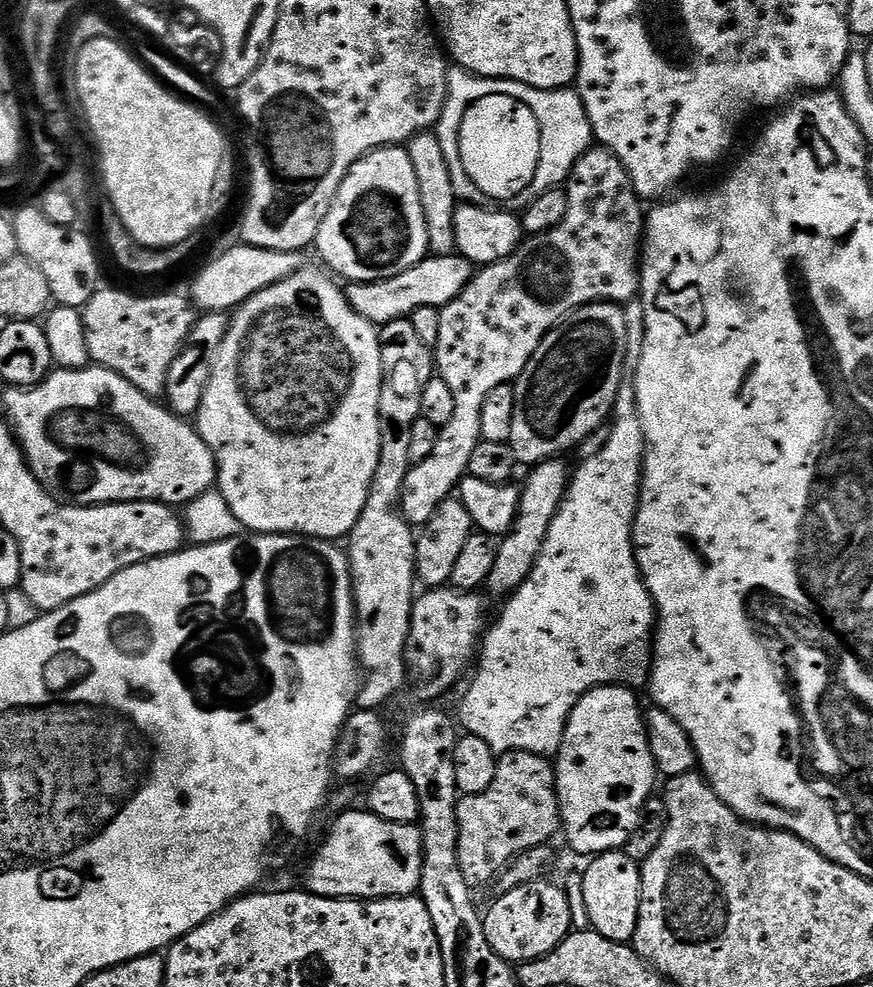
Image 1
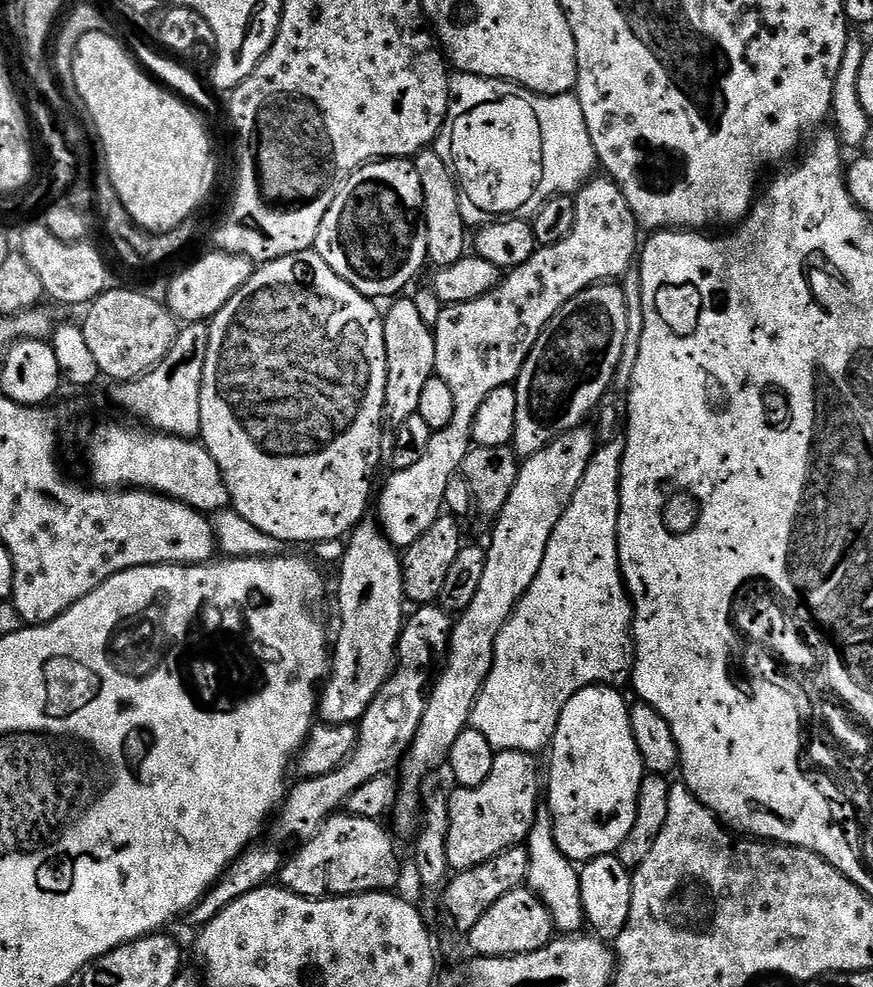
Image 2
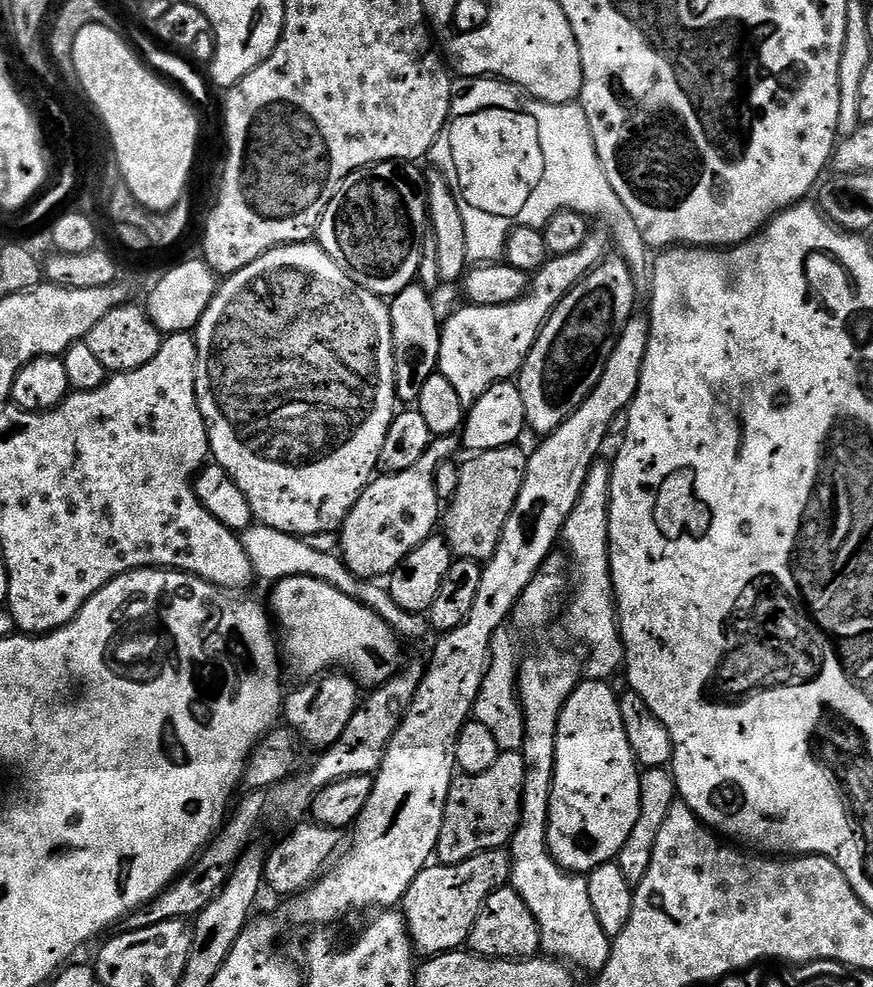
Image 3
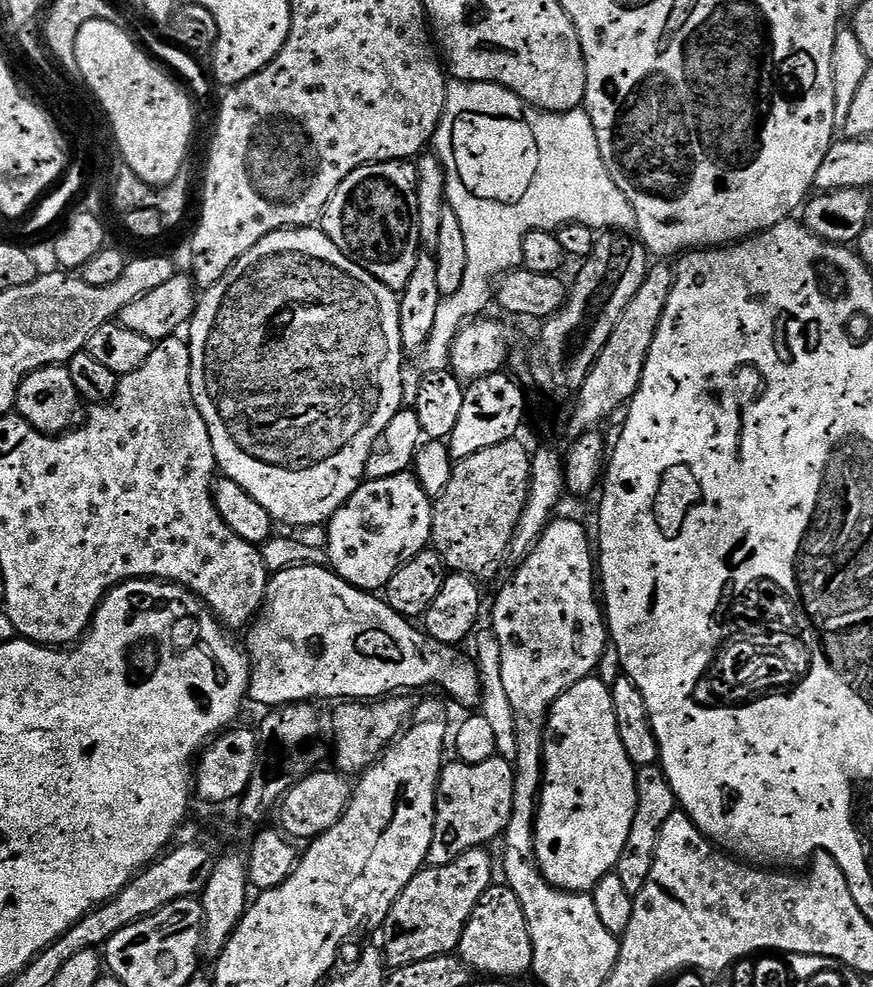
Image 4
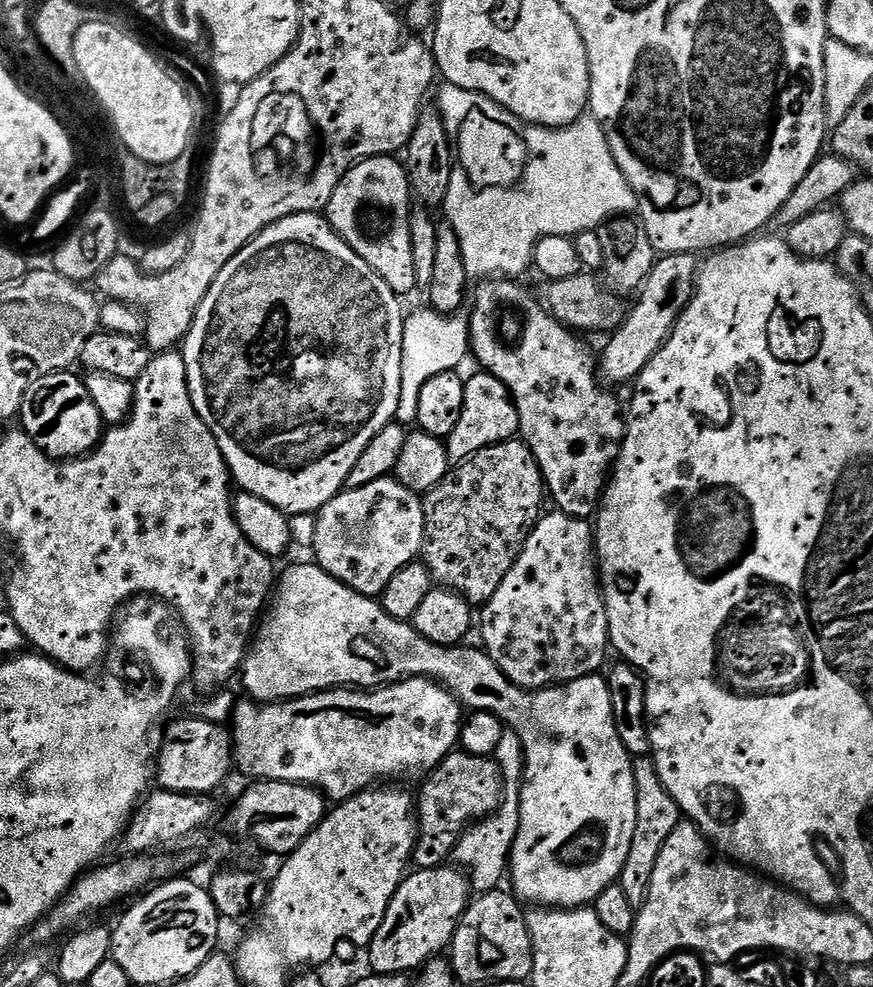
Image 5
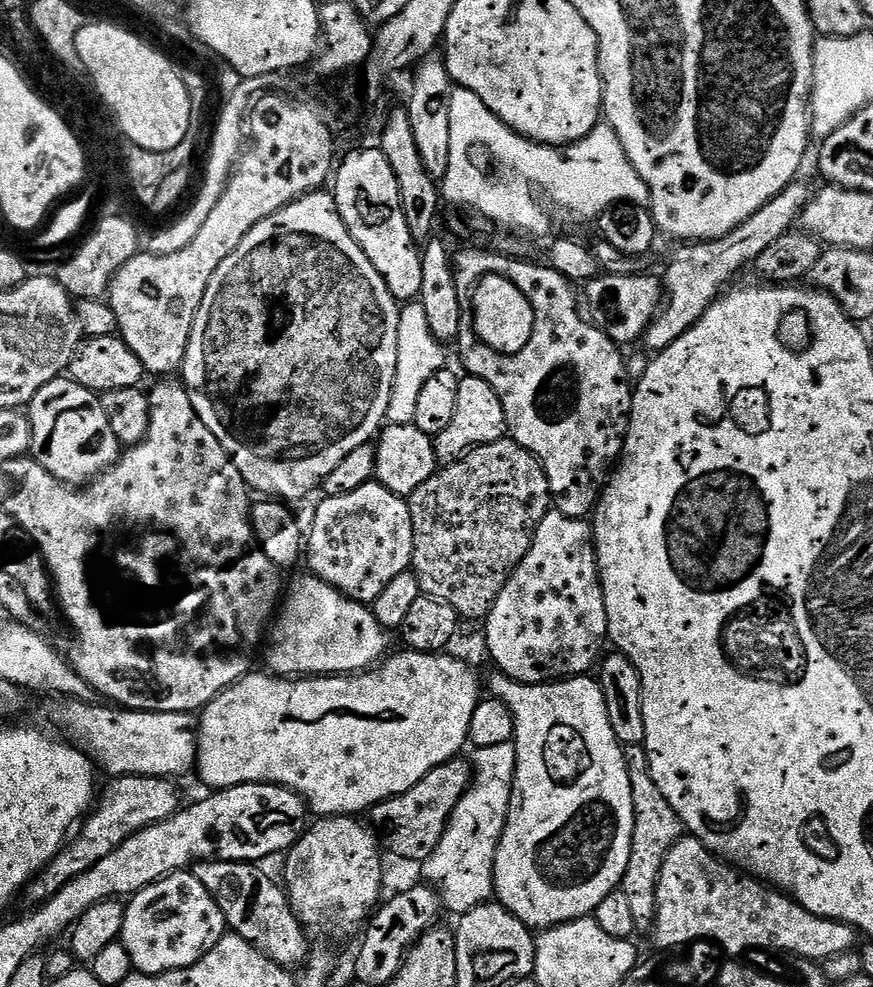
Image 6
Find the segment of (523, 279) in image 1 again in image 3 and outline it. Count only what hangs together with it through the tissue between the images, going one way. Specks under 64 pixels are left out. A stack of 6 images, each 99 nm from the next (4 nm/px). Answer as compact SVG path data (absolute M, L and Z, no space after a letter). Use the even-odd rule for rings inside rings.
M590 234L574 254L549 258L531 277L528 293L521 300L506 306L468 304L443 321L438 371L454 385L454 390L458 390L465 406L482 398L490 386L512 380L519 373L552 310L609 252L606 237ZM441 436L433 439L426 454L422 454L422 458L418 458L418 462L410 466L410 470L377 475L371 484L365 486L364 492L350 510L350 514L338 532L339 555L344 557L344 565L353 575L360 577L361 580L375 580L391 576L392 571L404 561L406 554L414 550L414 546L426 542L426 538L437 531L442 520L442 501L438 498L436 489L436 468L453 459L456 444L458 448L456 436Z

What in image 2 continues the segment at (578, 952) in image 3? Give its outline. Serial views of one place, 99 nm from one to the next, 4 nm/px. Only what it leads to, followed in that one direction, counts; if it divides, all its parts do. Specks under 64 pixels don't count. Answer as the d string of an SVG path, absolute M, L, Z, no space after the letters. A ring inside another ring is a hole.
M547 810L537 812L536 821L530 830L526 845L529 850L529 872L526 881L528 891L536 895L548 907L557 933L579 933L586 924L584 907L582 906L580 874L577 865L566 859L558 850L554 838L551 812Z

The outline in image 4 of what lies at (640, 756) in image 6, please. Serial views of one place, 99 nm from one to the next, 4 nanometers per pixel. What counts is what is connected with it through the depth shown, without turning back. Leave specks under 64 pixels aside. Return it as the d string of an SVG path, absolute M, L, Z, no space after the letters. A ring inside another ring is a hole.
M659 763L645 764L636 768L636 813L630 826L630 838L622 846L622 858L618 858L614 875L622 882L626 894L638 895L646 878L650 878L650 869L654 866L654 854L658 850L658 837L662 835L662 825L666 818L678 810L676 795Z

